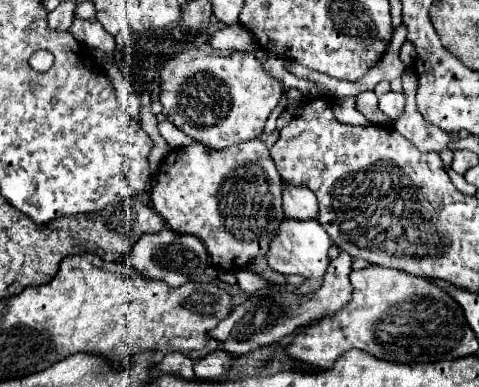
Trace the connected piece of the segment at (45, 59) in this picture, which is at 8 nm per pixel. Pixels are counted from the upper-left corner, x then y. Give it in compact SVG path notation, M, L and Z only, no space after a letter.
M47 50L35 52L29 59L30 66L38 72L46 72L54 62L54 56Z

